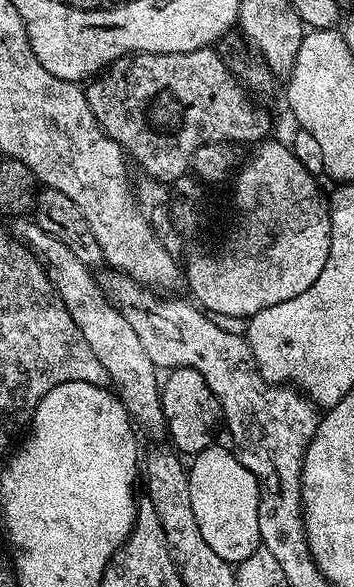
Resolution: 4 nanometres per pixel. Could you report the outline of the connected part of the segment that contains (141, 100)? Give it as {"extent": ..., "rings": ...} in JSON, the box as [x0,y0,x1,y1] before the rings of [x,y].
{"extent":[86,47,272,183],"rings":[[[212,47],[185,53],[133,53],[112,62],[106,71],[89,80],[86,92],[90,111],[94,111],[100,130],[114,139],[135,164],[137,161],[154,180],[160,181],[156,183],[175,183],[185,176],[194,151],[206,143],[259,143],[271,134],[268,132],[272,129],[272,121],[267,111],[252,106],[253,98],[223,65],[217,50]]]}

